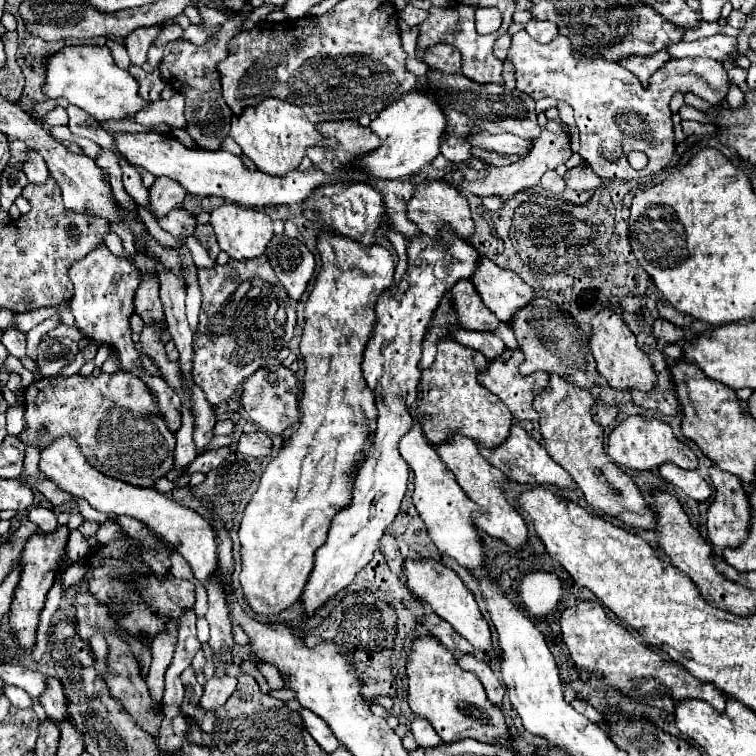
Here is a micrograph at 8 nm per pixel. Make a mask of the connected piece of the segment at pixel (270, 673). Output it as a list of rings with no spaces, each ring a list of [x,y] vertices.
[[[256,662],[256,666],[264,675],[269,687],[272,690],[285,689],[284,681],[282,680],[281,675],[275,666],[265,662]]]

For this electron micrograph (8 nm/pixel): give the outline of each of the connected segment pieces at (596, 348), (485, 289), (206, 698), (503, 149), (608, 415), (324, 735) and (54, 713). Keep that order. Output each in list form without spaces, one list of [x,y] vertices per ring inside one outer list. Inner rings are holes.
[[[604,308],[602,312],[598,312],[592,318],[590,350],[592,350],[592,356],[596,360],[598,372],[606,378],[606,382],[612,388],[620,388],[620,390],[630,390],[630,388],[650,390],[654,386],[656,374],[652,370],[652,364],[648,360],[648,356],[638,348],[636,338],[630,332],[630,328],[626,326],[626,322],[622,320],[622,316],[618,316],[610,308]]]
[[[480,256],[472,284],[482,296],[482,302],[504,322],[510,322],[512,312],[534,298],[534,290],[518,274],[496,266],[486,256]]]
[[[232,676],[212,678],[204,686],[204,694],[200,698],[200,704],[206,710],[214,710],[214,708],[222,706],[234,690],[236,690],[236,678],[232,678]]]
[[[512,134],[470,136],[470,144],[478,146],[478,148],[500,152],[500,154],[516,154],[516,156],[526,154],[530,150],[530,146],[532,146],[530,140],[524,140],[524,138],[518,138],[518,136],[512,136]]]
[[[602,404],[602,406],[596,406],[596,414],[594,414],[594,420],[600,424],[600,426],[610,426],[618,416],[618,408],[614,404]]]
[[[300,708],[300,716],[302,716],[302,722],[308,730],[308,734],[326,750],[326,752],[332,752],[334,748],[338,748],[338,740],[336,736],[330,732],[328,724],[314,712],[310,712],[308,708]]]
[[[48,678],[48,690],[40,696],[40,704],[46,710],[46,716],[60,724],[66,718],[68,700],[64,694],[64,686],[56,678]]]

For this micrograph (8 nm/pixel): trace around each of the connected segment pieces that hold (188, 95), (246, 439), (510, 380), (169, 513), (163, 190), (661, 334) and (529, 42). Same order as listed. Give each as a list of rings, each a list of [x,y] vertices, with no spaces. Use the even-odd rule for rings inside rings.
[[[230,18],[222,24],[218,32],[214,32],[206,44],[194,46],[186,40],[174,40],[168,42],[164,48],[164,58],[160,64],[160,72],[166,84],[170,84],[176,92],[180,92],[186,100],[186,132],[190,132],[194,144],[202,150],[220,150],[222,142],[230,134],[230,120],[232,120],[232,110],[228,104],[222,100],[220,84],[218,84],[218,70],[216,64],[228,56],[228,42],[234,34],[240,32],[240,26],[246,18]]]
[[[256,430],[250,434],[242,434],[238,440],[238,452],[246,454],[246,456],[254,456],[254,458],[266,458],[270,454],[272,448],[272,440],[264,430]]]
[[[506,348],[500,356],[496,356],[494,360],[488,362],[488,366],[484,370],[478,372],[478,382],[488,388],[492,394],[496,394],[506,406],[508,410],[512,412],[512,418],[514,420],[538,420],[538,412],[532,408],[532,400],[534,396],[546,388],[546,382],[548,382],[548,374],[544,372],[536,372],[536,374],[530,374],[530,376],[522,376],[518,372],[518,364],[522,362],[522,352],[520,348]]]
[[[62,436],[54,440],[54,444],[42,448],[42,458],[40,458],[40,470],[64,492],[72,496],[80,496],[88,500],[88,504],[100,512],[114,512],[114,514],[126,514],[136,520],[140,520],[144,526],[148,526],[154,534],[158,534],[164,542],[174,546],[182,558],[190,564],[194,578],[200,584],[208,584],[218,576],[220,568],[220,558],[218,558],[218,540],[214,528],[208,524],[206,518],[202,518],[198,512],[192,508],[180,506],[172,498],[156,492],[154,488],[142,488],[142,486],[132,486],[122,480],[114,480],[110,476],[102,476],[102,472],[94,470],[88,466],[86,458],[78,452],[78,446],[70,436]]]
[[[156,178],[156,182],[148,188],[148,192],[150,192],[148,194],[148,210],[156,218],[166,216],[186,196],[186,190],[178,182],[172,182],[170,178]]]
[[[664,318],[654,320],[654,324],[652,324],[652,334],[654,334],[658,340],[664,340],[664,342],[680,342],[680,340],[684,338],[682,328],[674,326],[672,322],[668,322],[668,320],[664,320]]]
[[[520,30],[512,34],[512,46],[508,50],[506,60],[514,66],[516,76],[516,88],[530,94],[534,100],[540,98],[556,98],[564,100],[572,106],[576,126],[579,129],[580,148],[578,154],[582,160],[598,174],[602,180],[636,180],[644,178],[648,174],[654,174],[662,170],[674,152],[676,140],[674,140],[674,124],[670,120],[670,98],[674,92],[698,92],[702,98],[706,98],[712,104],[724,102],[728,94],[728,76],[726,68],[710,58],[672,58],[668,60],[658,72],[654,72],[648,80],[648,84],[642,84],[638,76],[634,76],[630,70],[622,68],[618,62],[608,62],[600,56],[596,58],[576,58],[572,54],[572,42],[566,36],[556,36],[550,44],[540,44],[534,38],[526,34],[526,30]],[[640,150],[648,156],[648,164],[642,170],[634,170],[628,162],[628,154]]]

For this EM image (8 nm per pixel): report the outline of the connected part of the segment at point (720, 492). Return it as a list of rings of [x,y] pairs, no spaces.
[[[714,464],[708,468],[712,486],[714,486],[714,498],[710,502],[708,508],[708,520],[706,520],[706,530],[708,530],[708,538],[714,544],[714,548],[722,550],[726,546],[736,546],[742,542],[742,538],[746,538],[746,528],[748,528],[748,496],[742,488],[742,482],[738,476],[728,474],[718,470]]]

